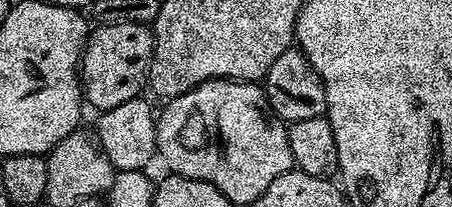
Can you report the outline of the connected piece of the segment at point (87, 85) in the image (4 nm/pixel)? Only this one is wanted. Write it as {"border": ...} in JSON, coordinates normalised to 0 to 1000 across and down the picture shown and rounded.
{"border":[[[321,111],[215,121],[197,159],[177,285],[181,454],[212,541],[250,531],[279,483],[308,473],[327,415],[327,333],[336,304],[336,155]]]}

